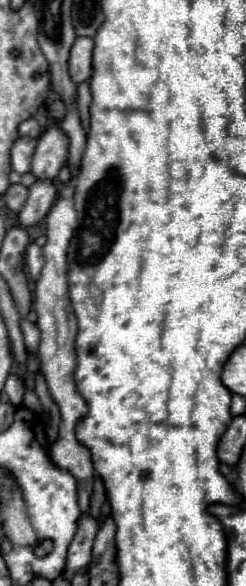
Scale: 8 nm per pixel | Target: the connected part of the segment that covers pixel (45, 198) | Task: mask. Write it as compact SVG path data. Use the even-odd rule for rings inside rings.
M37 180L29 188L29 198L23 210L19 212L19 224L21 226L39 224L51 210L55 198L57 198L57 184L53 180Z

